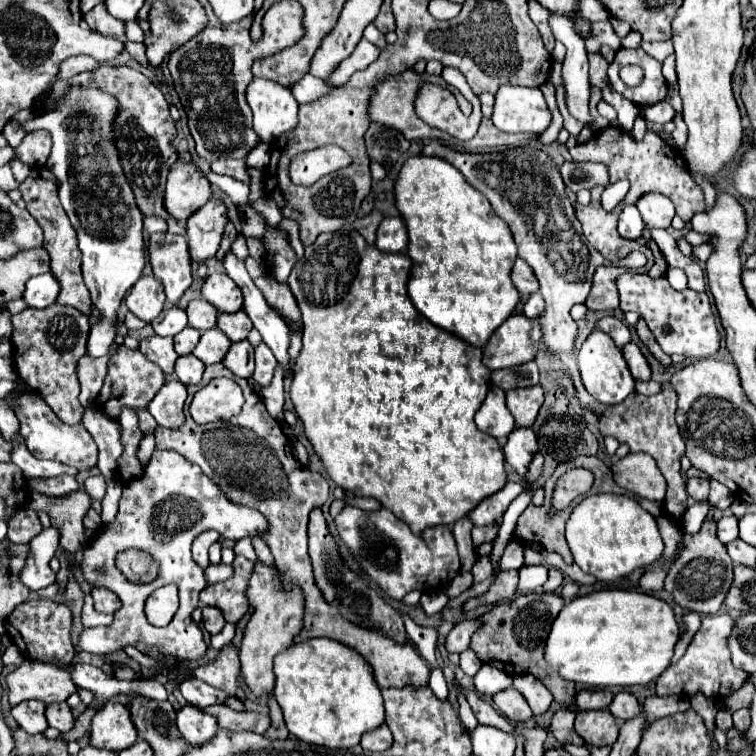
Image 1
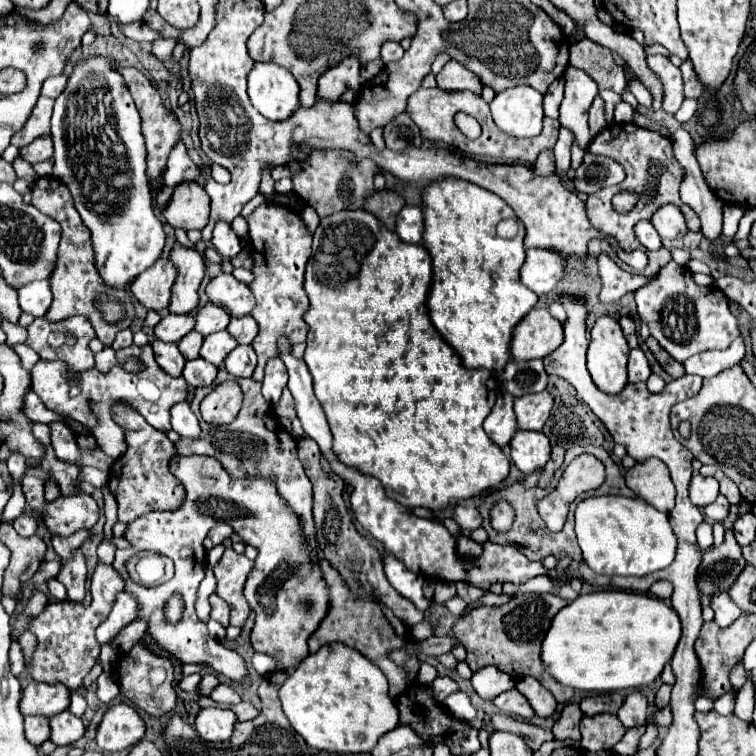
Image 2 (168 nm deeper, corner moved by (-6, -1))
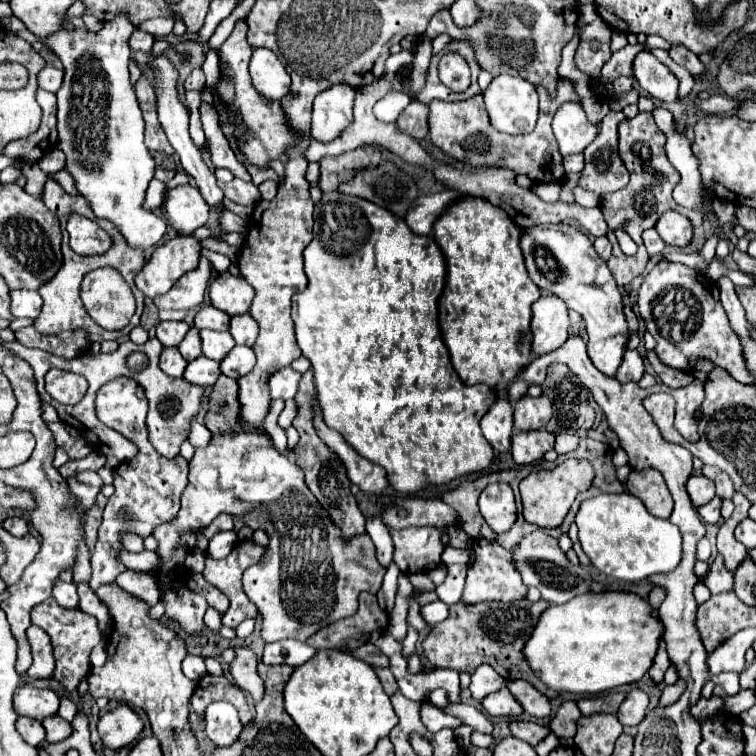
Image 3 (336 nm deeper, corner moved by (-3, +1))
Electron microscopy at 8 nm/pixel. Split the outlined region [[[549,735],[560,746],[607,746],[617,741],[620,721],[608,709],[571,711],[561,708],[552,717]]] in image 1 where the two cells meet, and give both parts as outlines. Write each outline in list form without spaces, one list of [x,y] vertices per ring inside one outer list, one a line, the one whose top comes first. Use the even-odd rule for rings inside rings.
[[[561,708],[552,717],[549,727],[549,735],[554,738],[560,746],[573,744],[575,746],[586,746],[585,740],[577,734],[574,727],[576,712],[568,708]]]
[[[608,709],[578,710],[574,727],[586,746],[611,747],[617,741],[620,721]]]

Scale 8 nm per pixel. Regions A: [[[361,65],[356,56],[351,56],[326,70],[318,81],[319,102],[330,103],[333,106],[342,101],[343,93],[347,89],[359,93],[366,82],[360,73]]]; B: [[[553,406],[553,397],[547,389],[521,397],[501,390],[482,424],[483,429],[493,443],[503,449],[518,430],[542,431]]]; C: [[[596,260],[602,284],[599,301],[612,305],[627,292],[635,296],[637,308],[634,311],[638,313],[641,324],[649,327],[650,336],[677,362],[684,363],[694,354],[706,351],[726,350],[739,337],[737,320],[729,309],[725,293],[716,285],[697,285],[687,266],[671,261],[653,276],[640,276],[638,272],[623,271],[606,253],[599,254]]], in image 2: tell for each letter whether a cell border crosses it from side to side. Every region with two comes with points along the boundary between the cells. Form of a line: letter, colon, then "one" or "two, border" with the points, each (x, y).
A: one
B: two, border (514, 397), (513, 412), (518, 429)
C: two, border (658, 273), (653, 280), (637, 288), (632, 294)

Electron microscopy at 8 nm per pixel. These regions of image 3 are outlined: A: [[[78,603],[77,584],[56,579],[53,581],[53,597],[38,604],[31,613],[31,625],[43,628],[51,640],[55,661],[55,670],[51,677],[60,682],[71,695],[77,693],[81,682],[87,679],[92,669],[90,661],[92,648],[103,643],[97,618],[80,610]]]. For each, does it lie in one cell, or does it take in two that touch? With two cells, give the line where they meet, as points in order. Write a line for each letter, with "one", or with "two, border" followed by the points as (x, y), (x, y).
A: two, border (53, 597), (55, 601), (65, 608), (78, 609)

